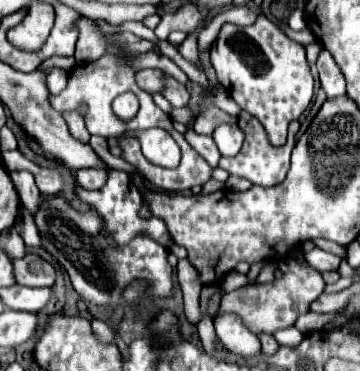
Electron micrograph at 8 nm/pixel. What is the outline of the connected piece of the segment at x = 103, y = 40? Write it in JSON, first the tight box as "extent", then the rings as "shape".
{"extent":[75,16,107,64],"shape":[[[83,16],[79,20],[79,40],[75,50],[77,64],[85,64],[101,58],[105,54],[105,48],[107,48],[107,36],[101,36],[99,30],[93,26],[93,20]]]}

